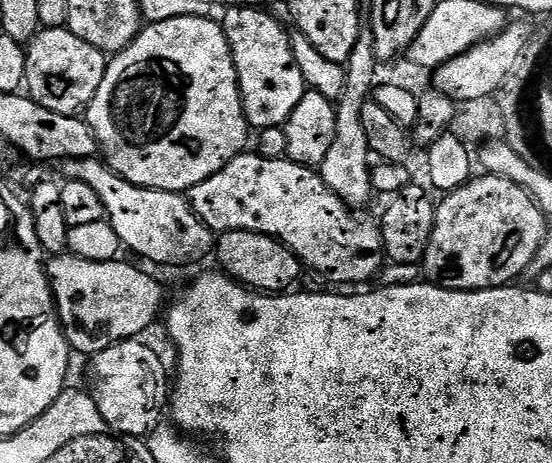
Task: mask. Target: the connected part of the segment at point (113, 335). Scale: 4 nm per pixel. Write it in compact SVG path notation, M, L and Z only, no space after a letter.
M71 253L57 254L47 260L46 270L48 281L52 284L52 297L56 301L56 313L73 352L80 354L81 351L85 357L94 356L121 340L135 340L143 336L143 331L155 321L156 314L164 303L164 291L160 288L159 281L151 279L146 272L139 271L128 263L120 262L95 263L78 259Z

